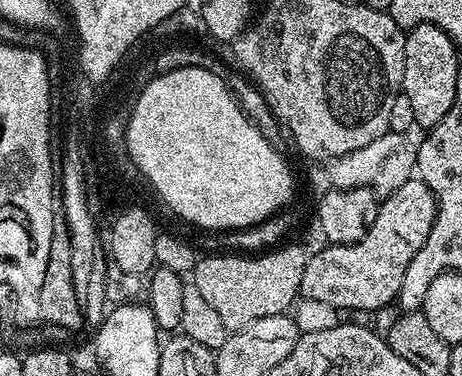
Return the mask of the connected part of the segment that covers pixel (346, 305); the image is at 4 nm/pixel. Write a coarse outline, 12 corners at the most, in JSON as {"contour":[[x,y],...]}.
{"contour":[[419,177],[359,241],[308,256],[300,298],[380,312],[437,219]]}

